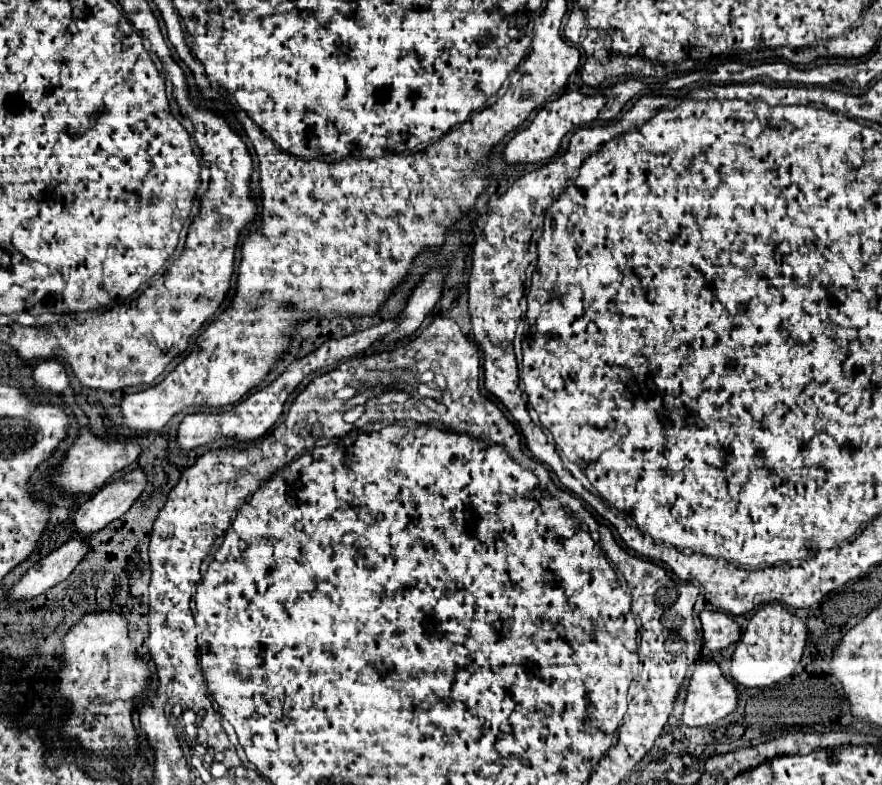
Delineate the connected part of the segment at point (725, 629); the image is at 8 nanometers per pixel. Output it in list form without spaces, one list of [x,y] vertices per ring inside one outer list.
[[[703,611],[699,617],[701,617],[701,627],[703,627],[705,649],[721,651],[739,641],[741,637],[739,625],[727,613]]]

